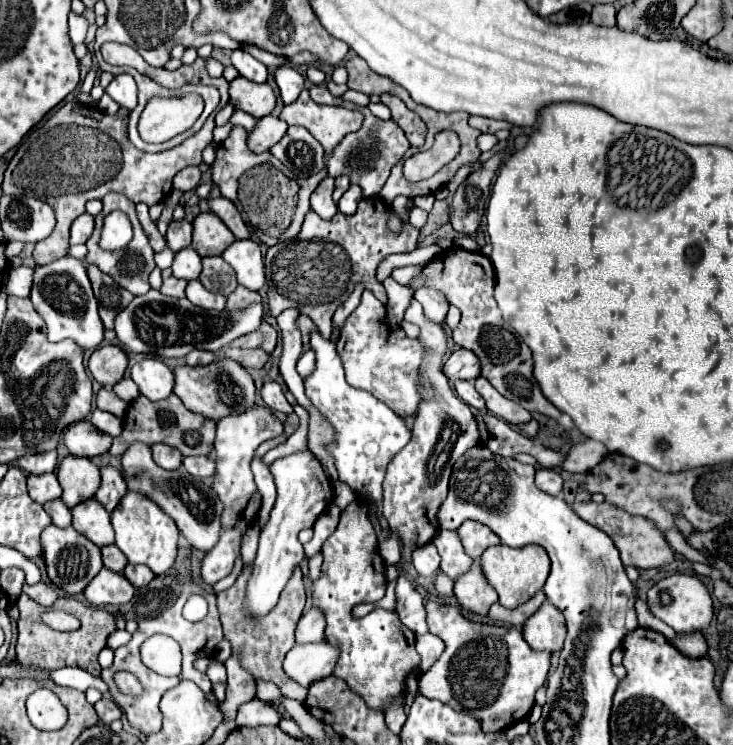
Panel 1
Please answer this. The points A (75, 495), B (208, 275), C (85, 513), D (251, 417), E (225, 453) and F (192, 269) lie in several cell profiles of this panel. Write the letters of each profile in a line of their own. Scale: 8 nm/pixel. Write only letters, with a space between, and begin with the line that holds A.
A
B
C
D E
F

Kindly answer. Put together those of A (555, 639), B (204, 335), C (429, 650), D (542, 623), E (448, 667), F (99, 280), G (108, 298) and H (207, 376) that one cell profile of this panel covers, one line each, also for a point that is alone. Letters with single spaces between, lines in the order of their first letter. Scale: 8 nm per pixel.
A D
B
C
E
F G
H

